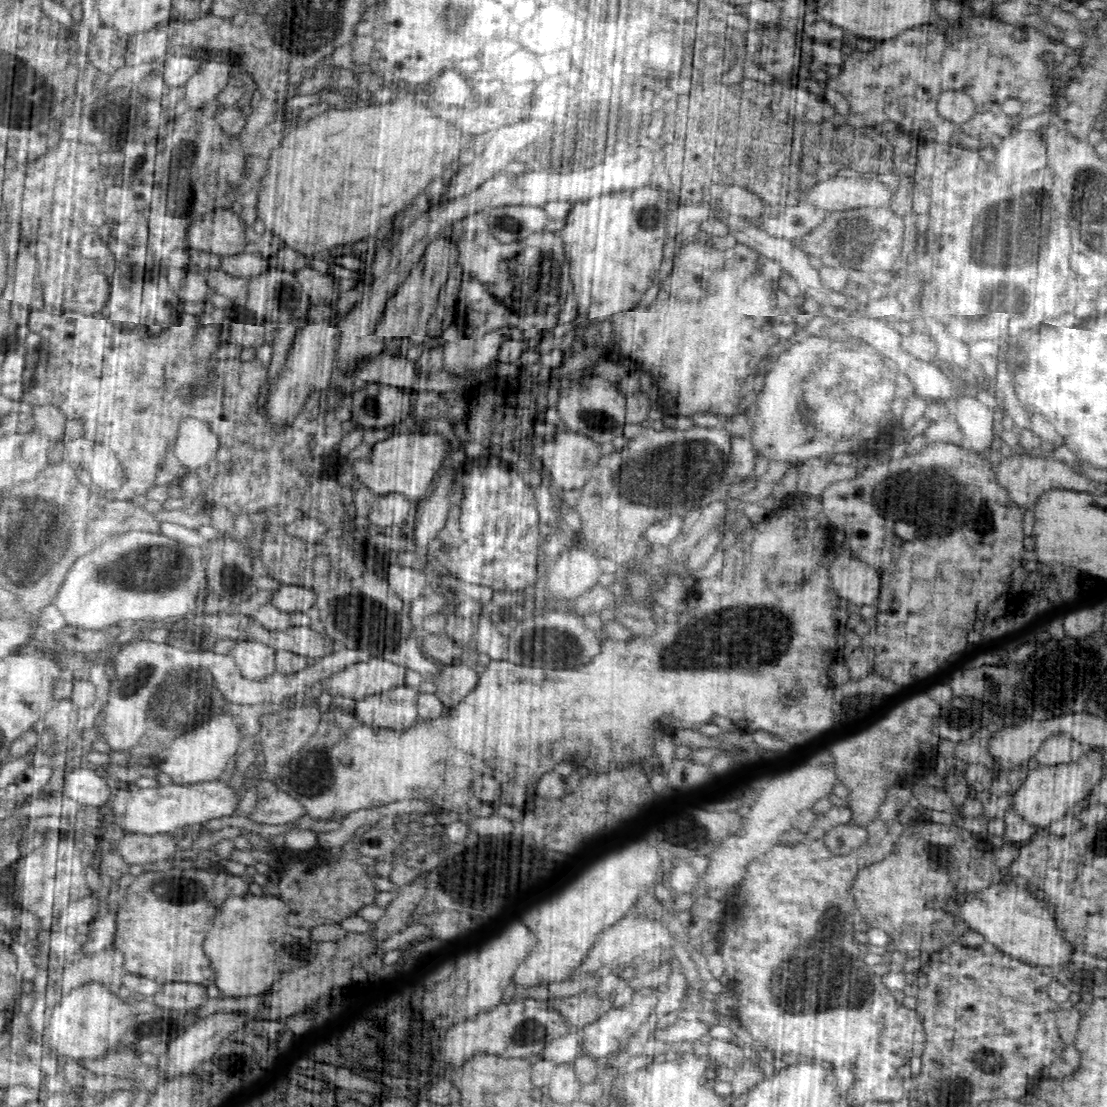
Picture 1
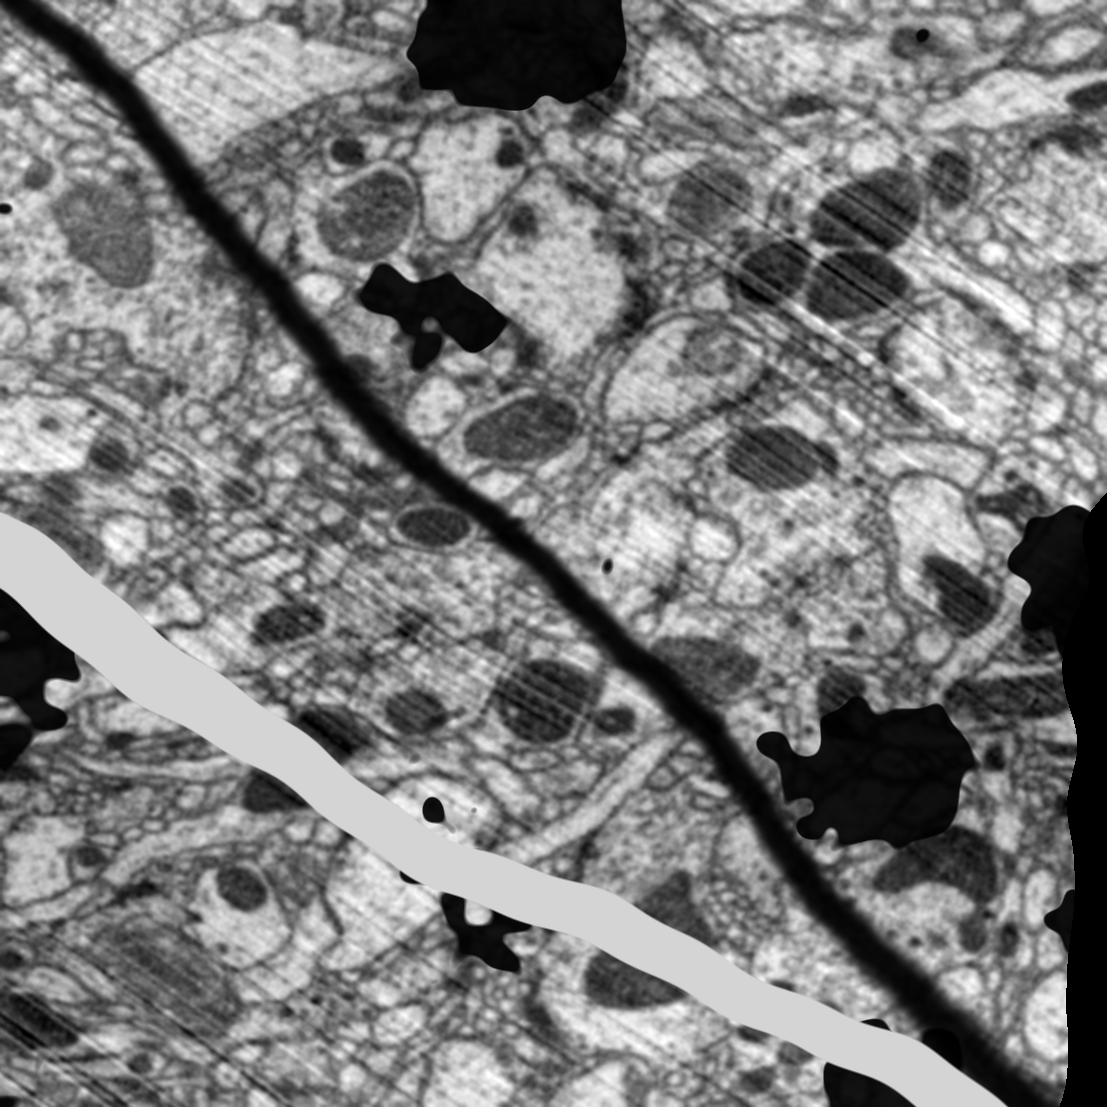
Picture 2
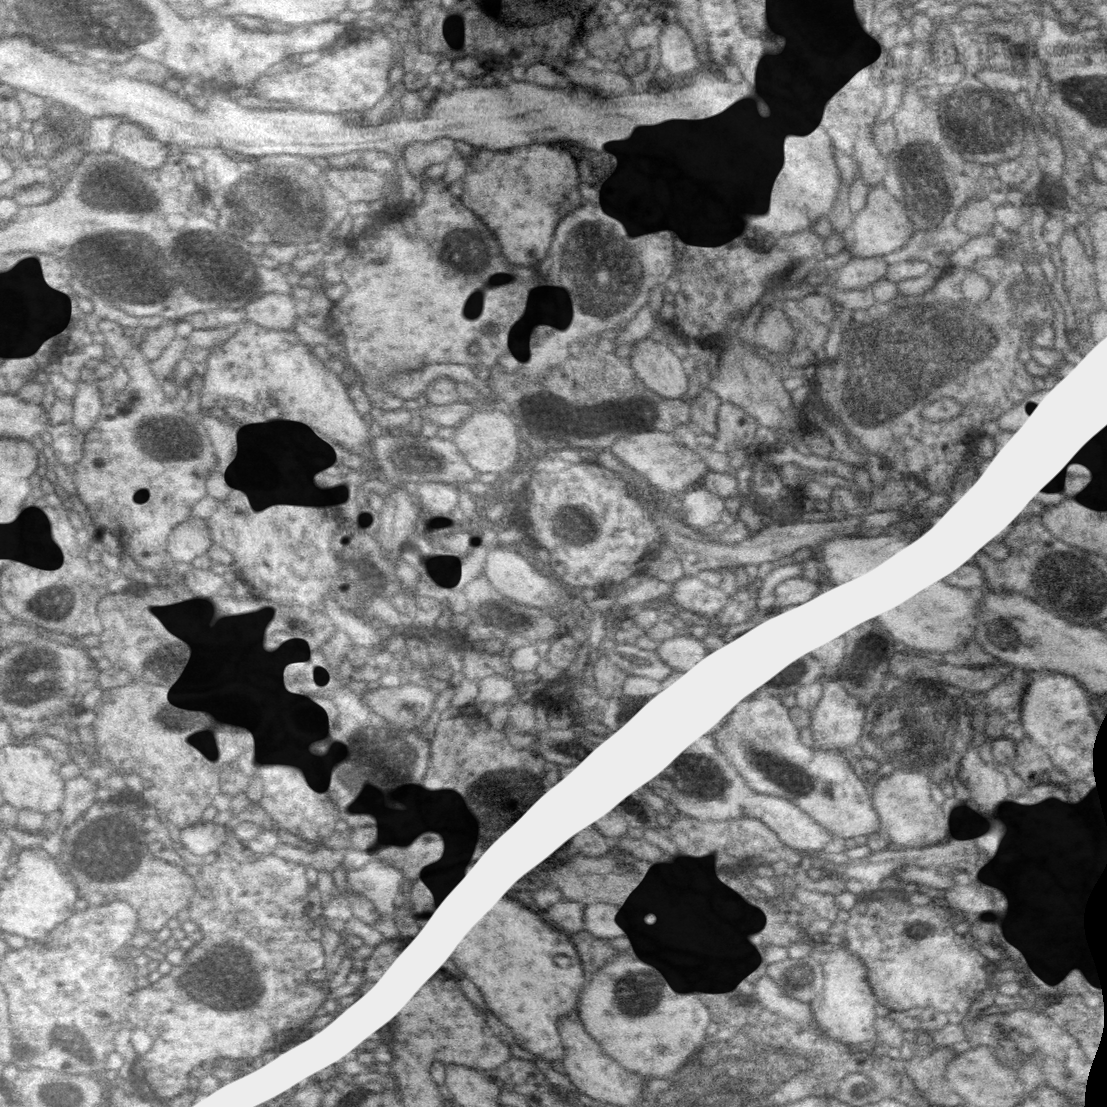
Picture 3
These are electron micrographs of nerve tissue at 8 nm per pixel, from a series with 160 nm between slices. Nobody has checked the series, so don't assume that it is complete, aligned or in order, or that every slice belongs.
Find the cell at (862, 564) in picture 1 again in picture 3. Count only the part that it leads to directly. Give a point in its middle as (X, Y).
(193, 538)

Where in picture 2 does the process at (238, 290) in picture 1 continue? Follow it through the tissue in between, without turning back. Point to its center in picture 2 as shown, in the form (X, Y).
(56, 120)

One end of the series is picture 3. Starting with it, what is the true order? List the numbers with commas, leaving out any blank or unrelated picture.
3, 2, 1

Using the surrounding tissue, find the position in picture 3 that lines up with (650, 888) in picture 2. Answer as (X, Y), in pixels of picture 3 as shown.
(244, 931)

